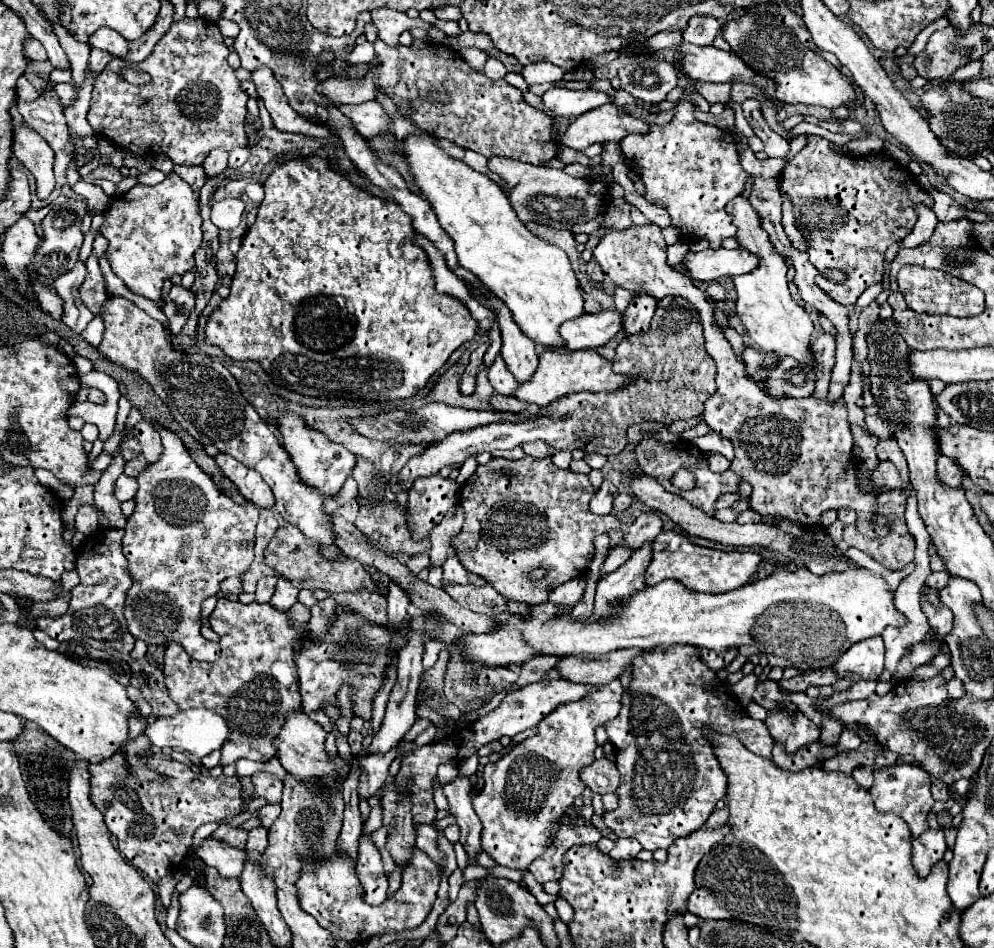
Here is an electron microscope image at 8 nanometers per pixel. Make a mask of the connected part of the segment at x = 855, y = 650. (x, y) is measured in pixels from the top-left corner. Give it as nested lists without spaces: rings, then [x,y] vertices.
[[[871,637],[867,641],[859,641],[859,645],[851,645],[847,653],[835,661],[833,671],[839,679],[855,685],[859,681],[877,681],[881,677],[885,663],[885,645],[881,637]]]

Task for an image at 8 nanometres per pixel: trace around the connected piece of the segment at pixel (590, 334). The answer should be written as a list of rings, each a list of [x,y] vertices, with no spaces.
[[[599,311],[593,315],[585,313],[577,319],[565,321],[559,333],[565,339],[565,349],[577,351],[607,345],[607,341],[611,341],[621,329],[623,317],[619,311]]]

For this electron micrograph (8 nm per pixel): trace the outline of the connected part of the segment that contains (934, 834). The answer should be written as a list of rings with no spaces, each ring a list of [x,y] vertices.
[[[925,829],[923,835],[913,839],[913,865],[919,873],[919,877],[925,877],[933,863],[943,859],[943,853],[947,851],[945,833],[943,829]]]

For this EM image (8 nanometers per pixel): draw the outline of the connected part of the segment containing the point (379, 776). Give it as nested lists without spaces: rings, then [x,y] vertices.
[[[397,747],[387,751],[387,753],[375,753],[369,755],[367,759],[361,761],[361,777],[359,777],[359,797],[369,797],[377,789],[383,787],[387,775],[389,775],[389,765],[397,757]]]

